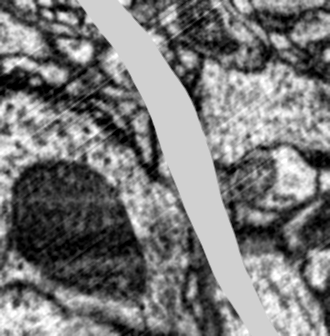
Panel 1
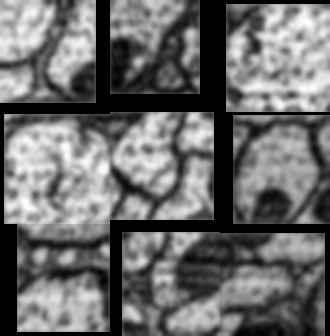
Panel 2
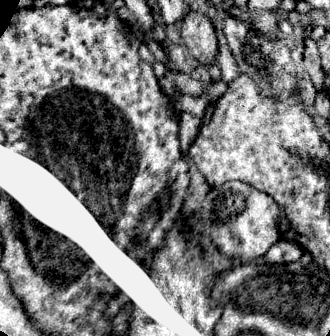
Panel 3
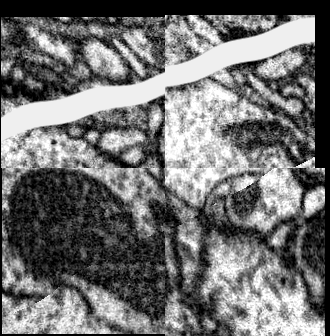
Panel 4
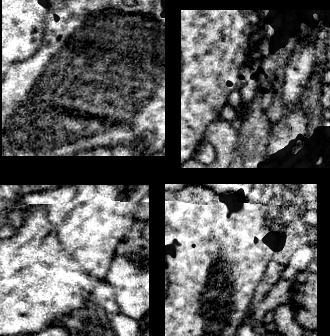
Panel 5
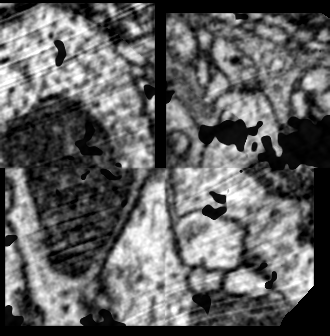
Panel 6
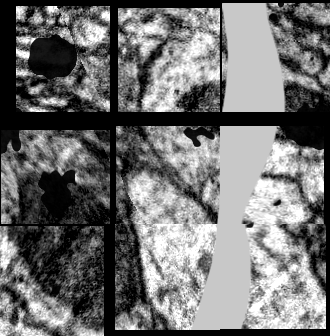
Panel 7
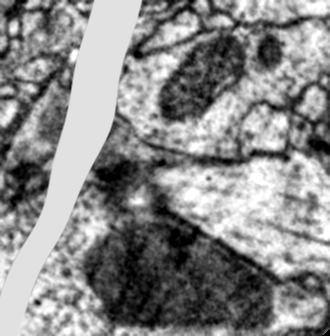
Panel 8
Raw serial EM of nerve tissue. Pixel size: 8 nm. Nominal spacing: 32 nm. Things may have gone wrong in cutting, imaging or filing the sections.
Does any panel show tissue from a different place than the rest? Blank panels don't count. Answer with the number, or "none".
2

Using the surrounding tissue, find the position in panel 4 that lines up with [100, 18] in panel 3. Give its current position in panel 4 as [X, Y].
[10, 98]

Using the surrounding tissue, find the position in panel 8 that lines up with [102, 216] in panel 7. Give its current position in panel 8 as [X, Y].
[158, 229]

